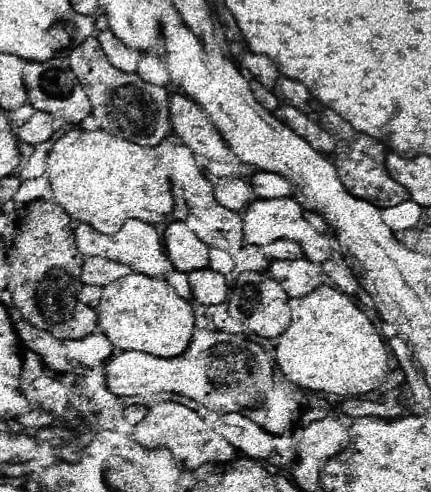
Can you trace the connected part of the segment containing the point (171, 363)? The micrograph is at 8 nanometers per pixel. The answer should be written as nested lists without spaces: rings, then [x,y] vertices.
[[[196,329],[190,347],[182,355],[172,357],[172,359],[162,359],[162,357],[142,353],[142,351],[122,351],[118,357],[114,357],[108,363],[108,385],[112,387],[112,391],[118,397],[124,397],[124,395],[150,397],[150,395],[164,393],[164,391],[178,393],[178,395],[196,399],[200,405],[204,405],[206,409],[210,409],[214,413],[240,413],[274,435],[290,433],[294,429],[294,421],[298,421],[300,413],[302,413],[298,403],[290,397],[290,393],[284,391],[274,381],[274,371],[272,371],[268,351],[260,343],[250,341],[244,335],[226,333],[226,331]]]

